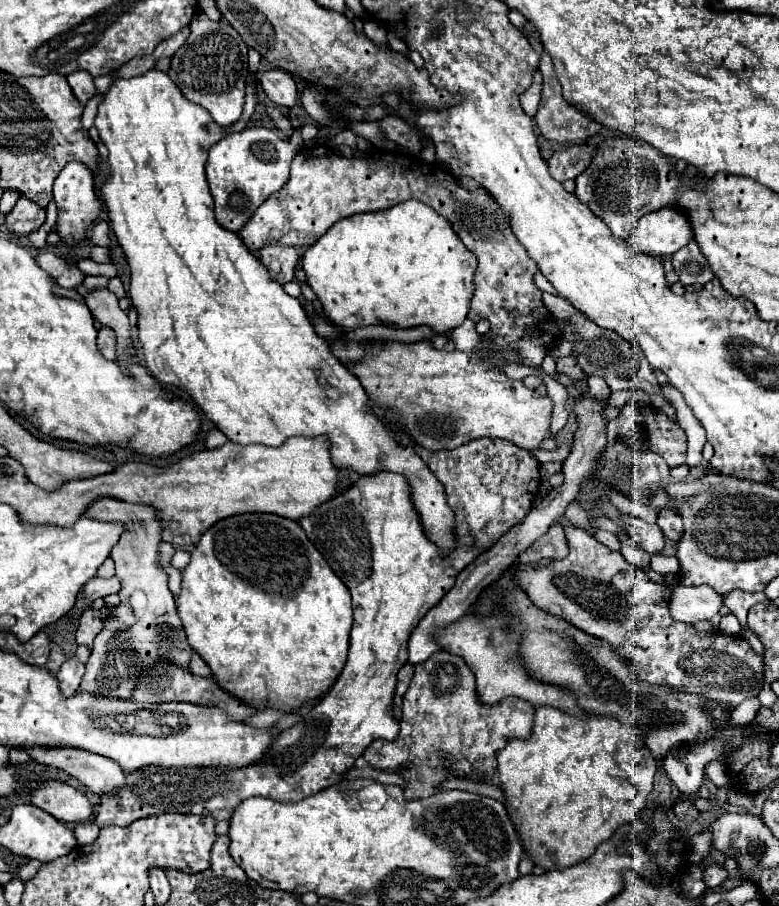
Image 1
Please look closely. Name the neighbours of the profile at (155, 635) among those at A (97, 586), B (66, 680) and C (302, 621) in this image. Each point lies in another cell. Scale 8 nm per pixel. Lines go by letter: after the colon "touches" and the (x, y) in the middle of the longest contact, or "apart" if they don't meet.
A: touches (120, 582)
B: touches (82, 677)
C: touches (182, 625)

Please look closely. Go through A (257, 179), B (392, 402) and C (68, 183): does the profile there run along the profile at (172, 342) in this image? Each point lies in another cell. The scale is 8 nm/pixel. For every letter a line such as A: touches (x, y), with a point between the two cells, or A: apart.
A: touches (210, 191)
B: touches (360, 383)
C: touches (101, 198)

